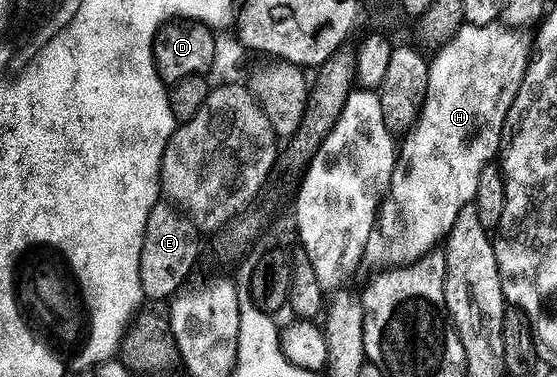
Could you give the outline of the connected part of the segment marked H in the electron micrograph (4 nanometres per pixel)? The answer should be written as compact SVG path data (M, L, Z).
M498 21L484 27L464 25L457 37L453 37L453 41L430 60L427 99L419 112L418 123L404 138L408 139L403 148L402 145L398 148L392 185L386 198L391 207L382 208L377 223L378 230L383 230L387 239L372 237L368 241L368 252L383 251L384 261L398 269L423 259L446 240L457 217L476 202L481 173L486 166L494 164L500 154L505 121L513 109L513 101L517 101L532 54L533 35L530 30L507 27Z

